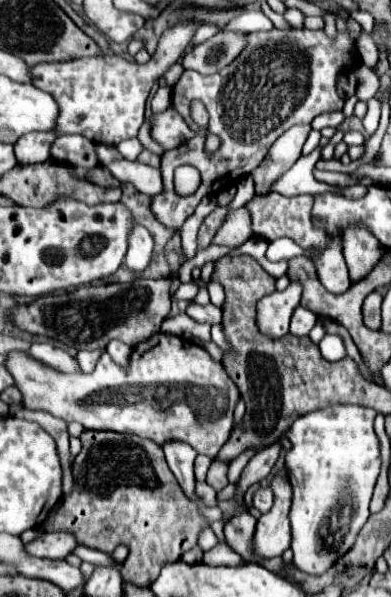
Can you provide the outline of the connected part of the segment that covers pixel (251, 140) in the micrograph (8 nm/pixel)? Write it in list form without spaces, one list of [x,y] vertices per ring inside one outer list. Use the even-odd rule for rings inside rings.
[[[271,29],[249,33],[245,49],[241,49],[241,53],[219,73],[201,75],[191,69],[183,71],[173,87],[173,107],[195,131],[195,139],[173,151],[165,151],[165,157],[161,159],[165,191],[153,197],[151,205],[157,219],[163,225],[179,229],[185,219],[195,213],[205,195],[215,195],[227,185],[237,183],[239,177],[251,173],[263,161],[275,137],[283,131],[299,123],[311,123],[321,113],[341,111],[345,101],[337,93],[337,77],[343,71],[353,69],[357,59],[357,45],[349,33],[337,31],[337,37],[331,39],[323,29]],[[195,99],[199,99],[209,113],[207,129],[191,119],[191,101]],[[207,133],[221,137],[221,147],[213,155],[203,151]],[[181,165],[191,165],[201,173],[201,185],[195,195],[181,197],[175,193],[173,173]]]

